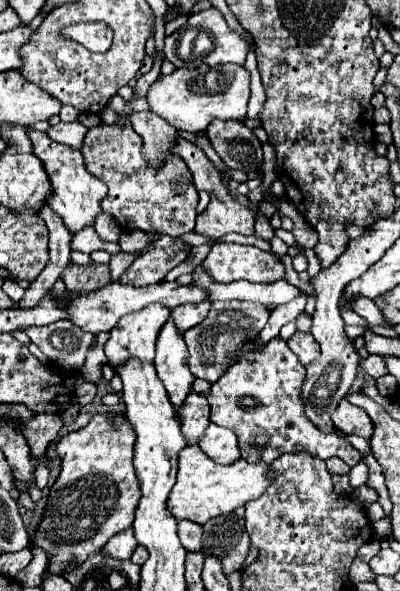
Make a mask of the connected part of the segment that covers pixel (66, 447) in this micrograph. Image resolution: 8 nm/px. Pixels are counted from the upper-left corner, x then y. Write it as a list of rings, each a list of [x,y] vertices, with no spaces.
[[[114,412],[94,414],[86,428],[66,434],[56,444],[56,452],[62,458],[62,472],[50,490],[48,506],[40,522],[38,534],[34,538],[34,544],[40,546],[52,560],[48,570],[54,574],[62,574],[62,568],[72,562],[82,564],[92,552],[102,550],[102,546],[114,534],[126,530],[130,522],[134,522],[134,506],[138,506],[138,498],[142,496],[138,490],[138,478],[134,478],[134,464],[132,464],[134,430],[130,430],[130,422],[126,420],[114,426],[112,418],[114,418]]]

